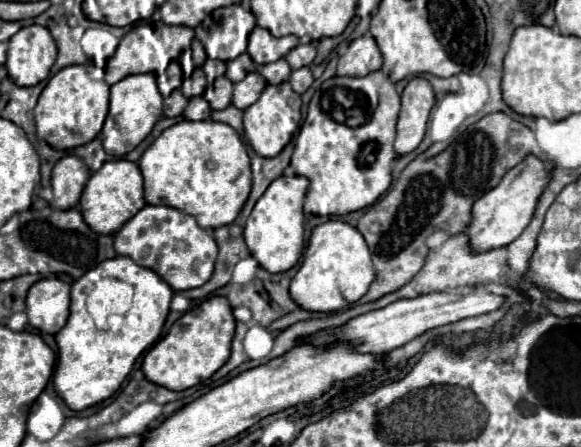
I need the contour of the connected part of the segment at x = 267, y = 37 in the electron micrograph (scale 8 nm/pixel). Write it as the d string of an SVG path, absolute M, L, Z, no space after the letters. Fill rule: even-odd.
M256 26L248 36L248 54L258 66L284 58L294 46L298 46L296 36L276 38L266 28L260 26Z

